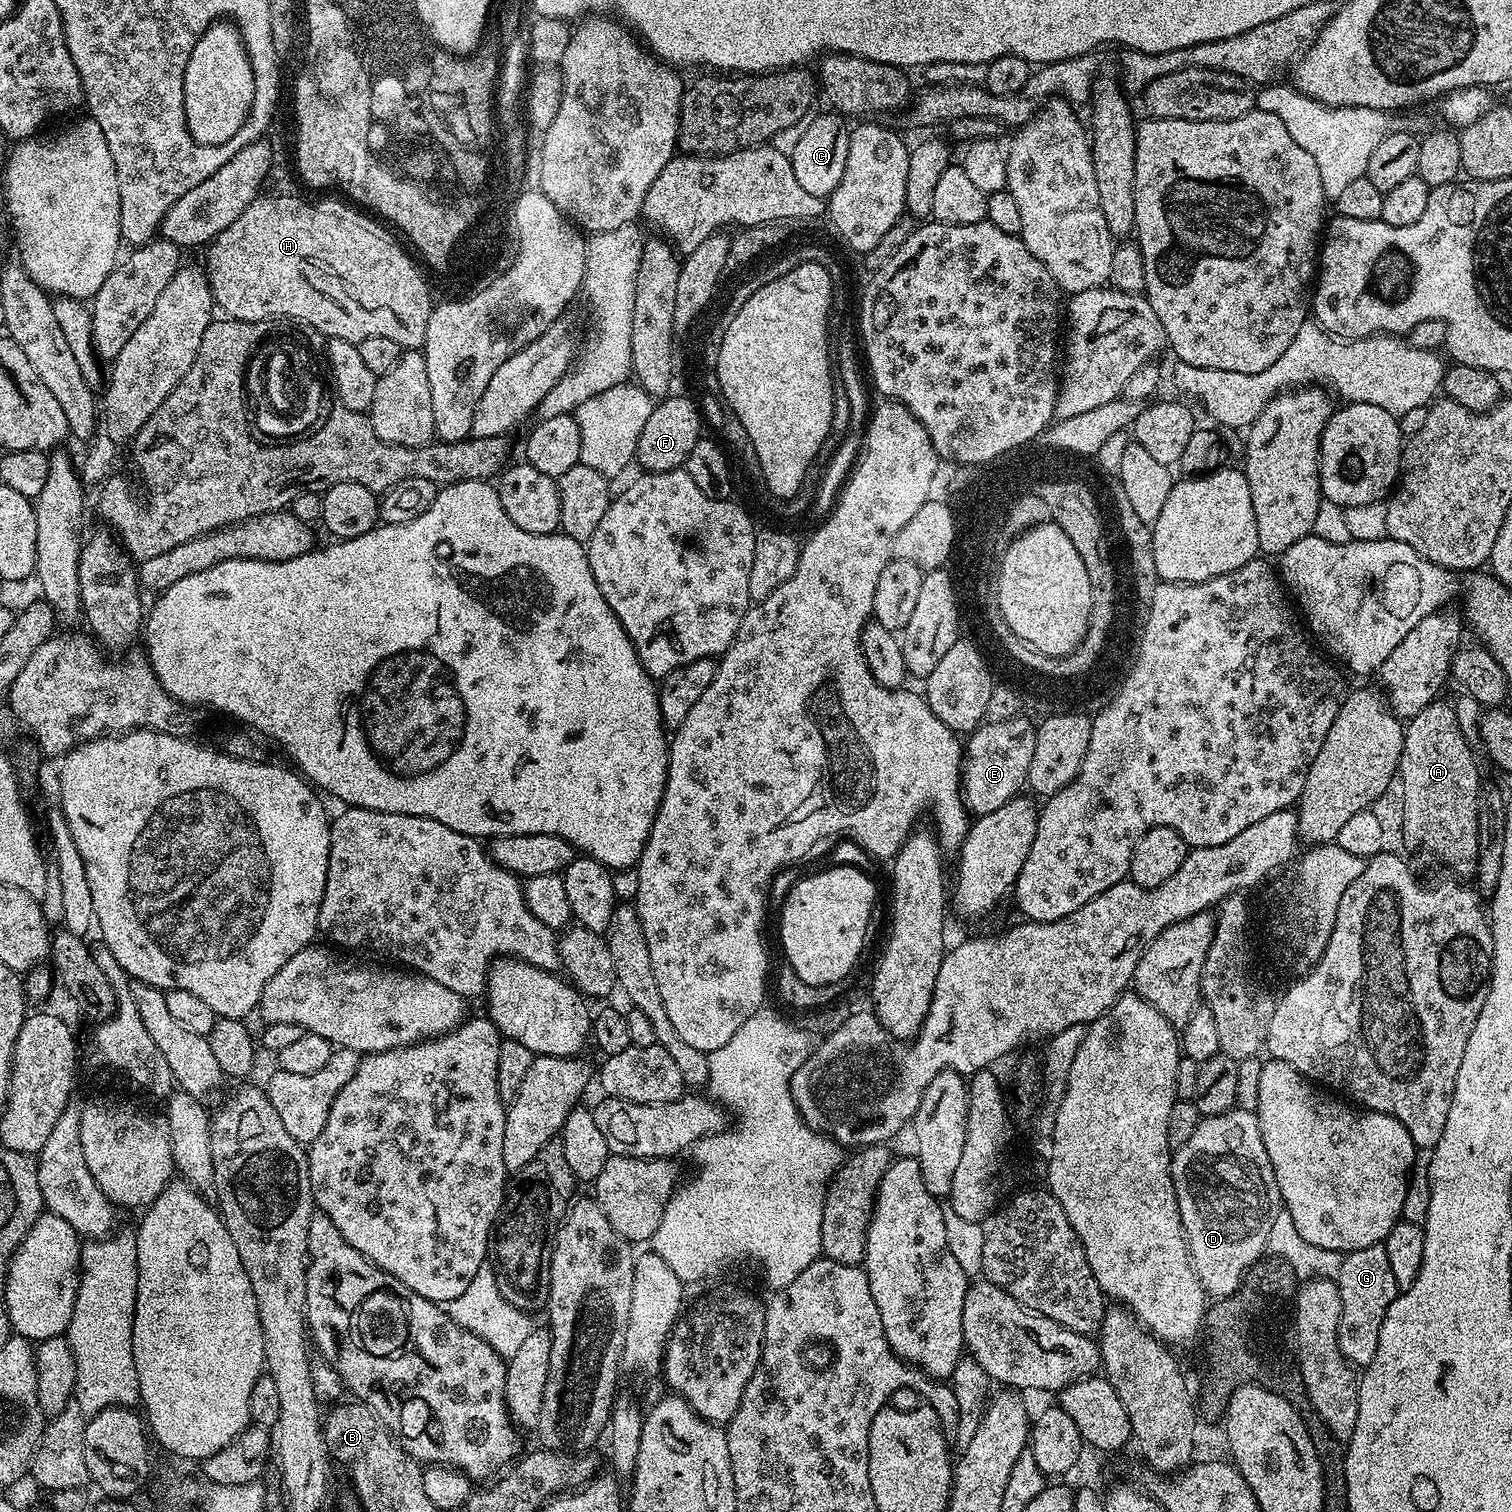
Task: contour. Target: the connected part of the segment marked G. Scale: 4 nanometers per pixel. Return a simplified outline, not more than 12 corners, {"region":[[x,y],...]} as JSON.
{"region":[[1383,1244],[1344,1256],[1338,1346],[1353,1366],[1378,1350],[1398,1289]]}

